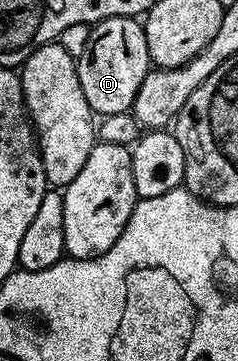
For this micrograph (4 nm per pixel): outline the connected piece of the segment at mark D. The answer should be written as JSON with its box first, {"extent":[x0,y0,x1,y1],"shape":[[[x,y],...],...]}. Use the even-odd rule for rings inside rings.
{"extent":[76,18,152,117],"shape":[[[109,18],[93,23],[86,46],[76,61],[80,86],[90,110],[103,117],[127,113],[152,64],[143,23],[138,18]]]}

